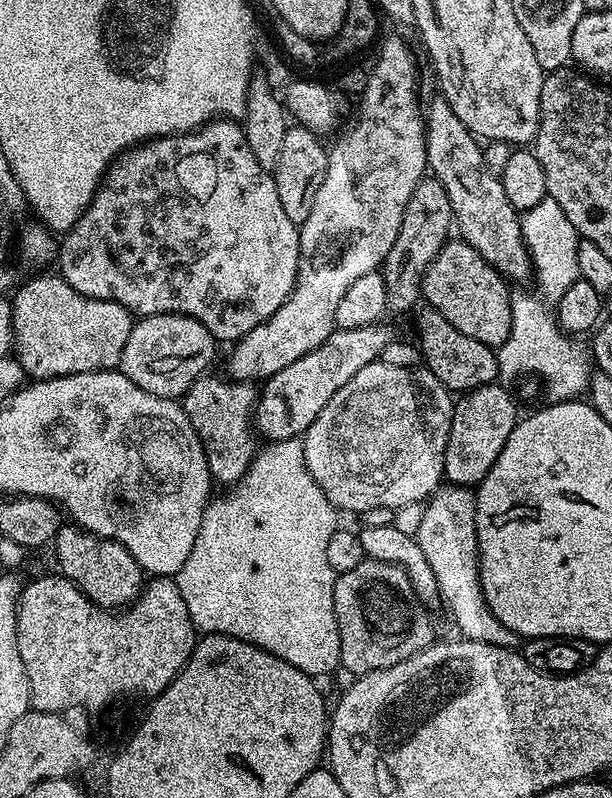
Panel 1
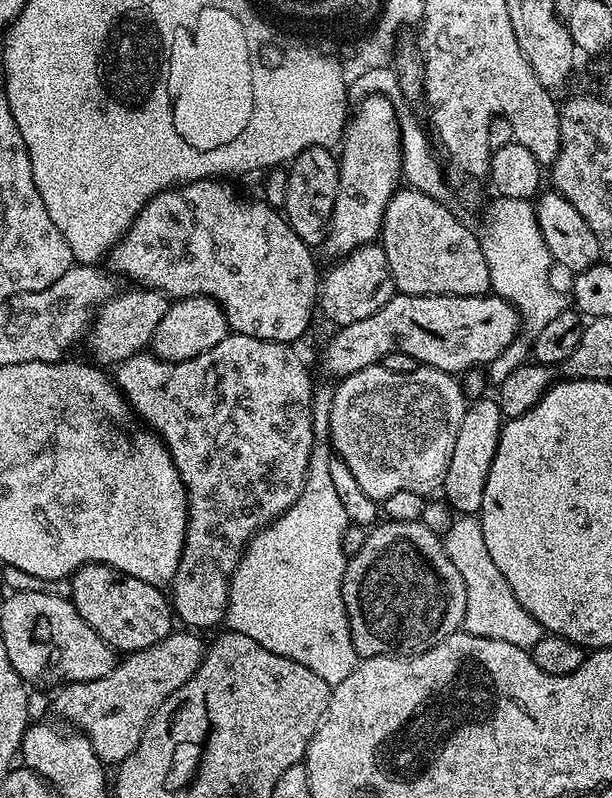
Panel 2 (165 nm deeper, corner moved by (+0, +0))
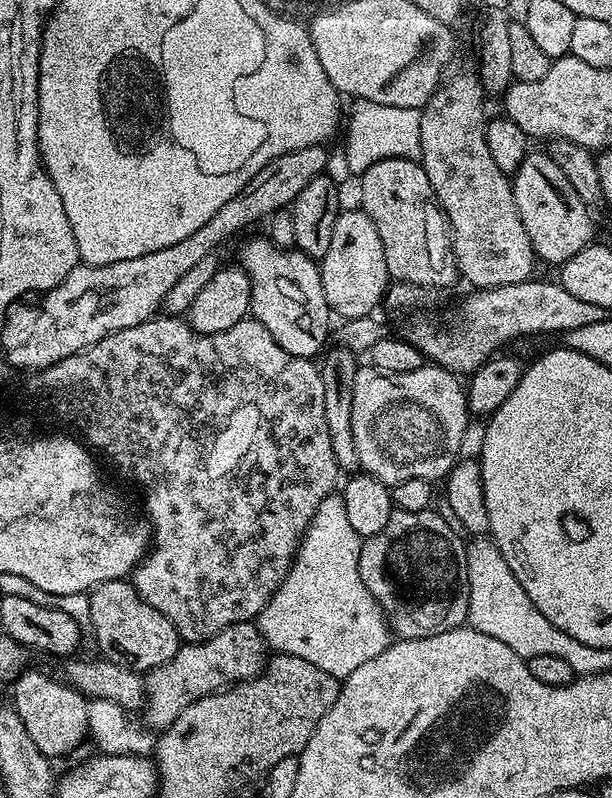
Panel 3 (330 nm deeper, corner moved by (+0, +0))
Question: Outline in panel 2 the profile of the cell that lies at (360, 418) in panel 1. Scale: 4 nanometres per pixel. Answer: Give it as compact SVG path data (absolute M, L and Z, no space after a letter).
M383 363L371 364L339 381L332 396L332 409L328 412L326 427L330 448L346 462L350 474L354 474L358 486L377 502L398 494L398 490L414 490L421 494L432 494L444 483L444 475L454 451L459 423L466 409L466 395L461 381L455 375L439 372L436 368L418 366L412 372L398 374L386 370Z

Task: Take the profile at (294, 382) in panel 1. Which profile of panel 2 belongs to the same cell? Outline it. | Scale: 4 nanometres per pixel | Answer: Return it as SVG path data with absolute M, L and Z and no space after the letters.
M394 294L370 318L362 318L362 322L350 322L337 327L332 336L332 341L324 348L320 356L320 364L335 378L343 378L354 374L363 368L369 368L371 364L378 364L384 361L386 354L401 352L410 354L417 365L426 368L436 368L439 372L449 374L464 374L471 369L479 369L486 366L506 346L517 339L520 331L521 319L519 313L509 300L503 300L495 294L482 296L406 296Z

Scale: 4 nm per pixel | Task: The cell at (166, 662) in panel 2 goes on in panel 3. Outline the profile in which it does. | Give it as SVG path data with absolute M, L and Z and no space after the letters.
M255 623L226 626L214 638L181 643L178 654L170 662L152 669L146 676L146 709L148 708L149 729L163 730L174 722L174 718L186 706L198 702L198 698L250 680L259 674L266 663L266 645L259 627Z

